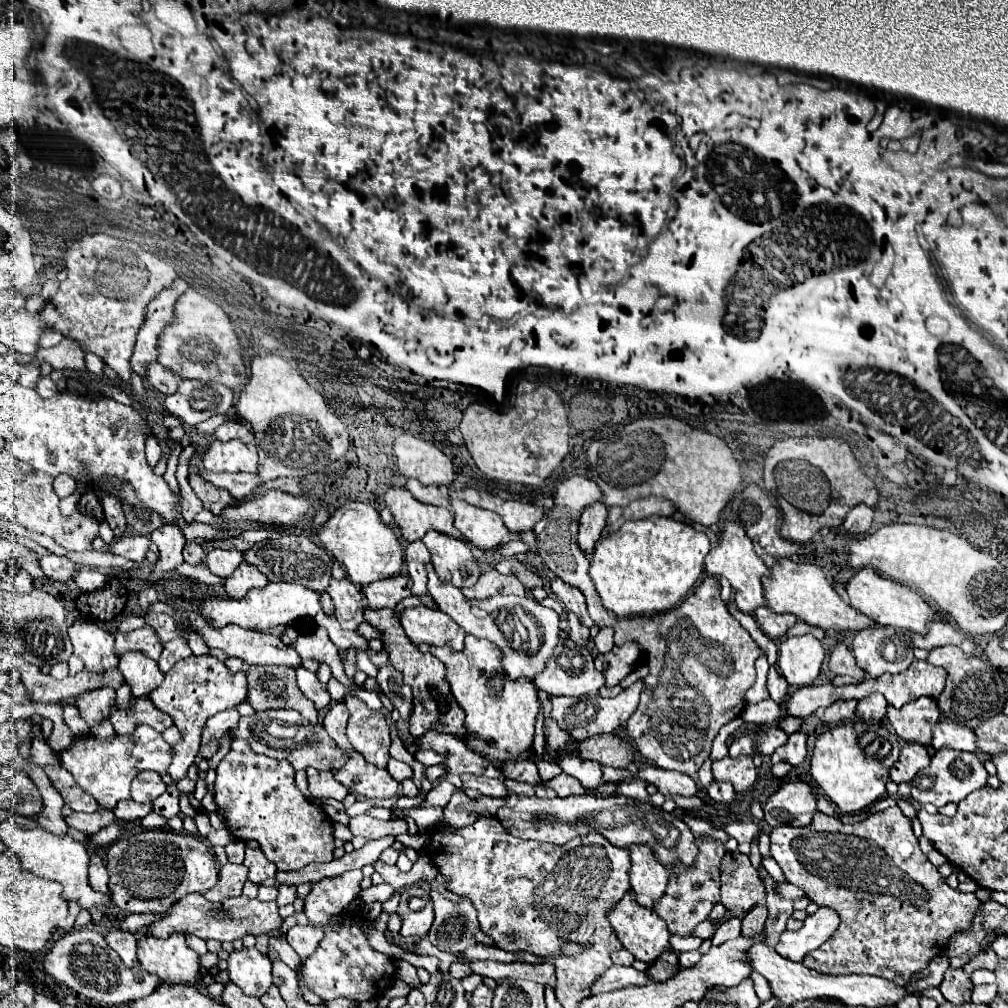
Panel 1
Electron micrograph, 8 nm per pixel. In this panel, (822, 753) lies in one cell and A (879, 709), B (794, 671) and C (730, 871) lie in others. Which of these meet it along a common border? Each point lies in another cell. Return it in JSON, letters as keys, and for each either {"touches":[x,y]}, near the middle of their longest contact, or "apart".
{"A":{"touches":[868,720]},"B":"apart","C":"apart"}

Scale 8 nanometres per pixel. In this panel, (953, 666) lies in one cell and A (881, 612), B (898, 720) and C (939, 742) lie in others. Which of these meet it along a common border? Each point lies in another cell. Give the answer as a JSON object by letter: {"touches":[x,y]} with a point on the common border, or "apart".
{"A":"apart","B":{"touches":[938,707]},"C":{"touches":[957,722]}}

